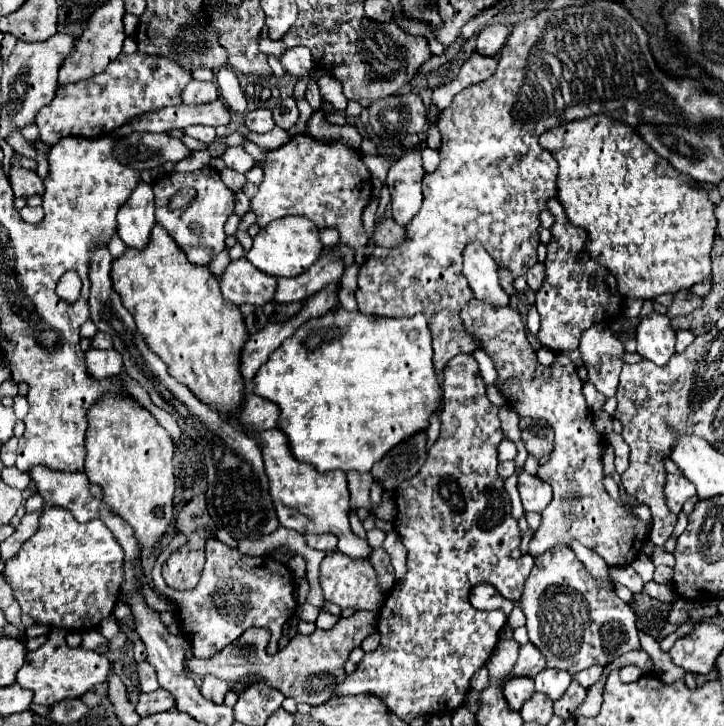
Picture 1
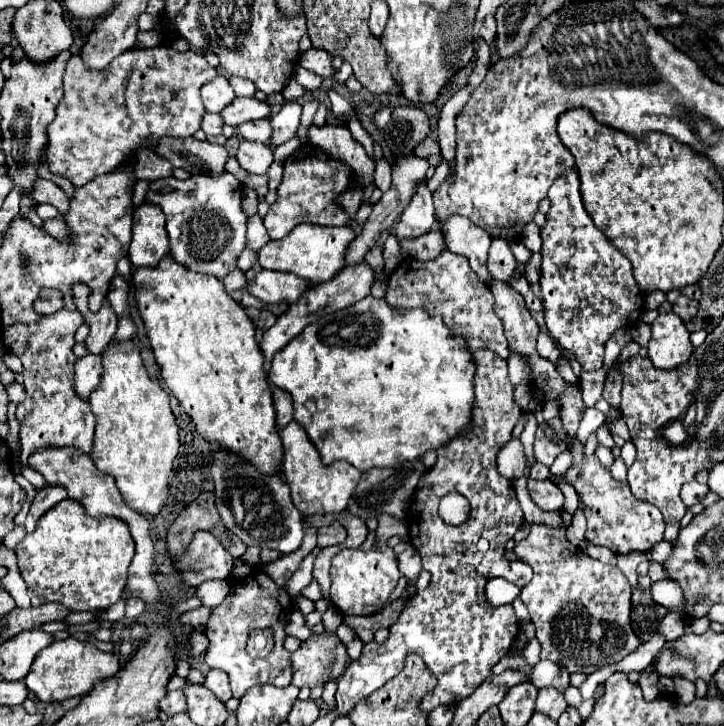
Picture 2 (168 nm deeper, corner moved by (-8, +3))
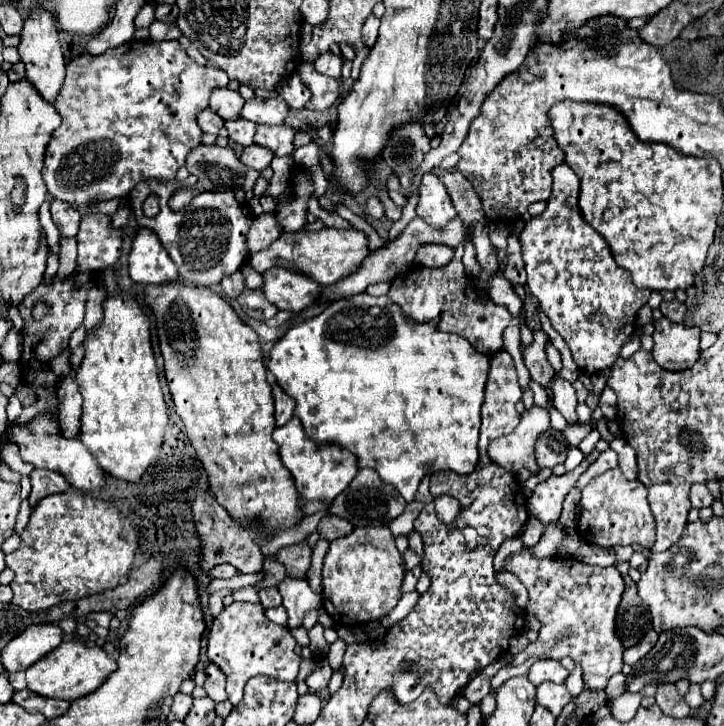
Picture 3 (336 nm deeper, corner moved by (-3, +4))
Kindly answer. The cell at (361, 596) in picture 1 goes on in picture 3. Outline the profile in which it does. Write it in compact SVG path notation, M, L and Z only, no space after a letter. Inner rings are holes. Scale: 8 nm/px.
M385 526L355 528L349 536L337 538L329 546L323 564L323 608L343 626L377 620L397 606L403 576L403 556L395 548L391 530Z

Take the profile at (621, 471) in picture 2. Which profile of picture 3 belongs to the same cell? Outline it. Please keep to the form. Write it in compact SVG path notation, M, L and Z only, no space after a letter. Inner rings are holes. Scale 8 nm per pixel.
M609 448L609 450L605 450L605 452L601 452L599 454L599 458L581 474L581 478L577 480L577 484L575 484L575 488L579 488L579 490L583 490L583 486L587 486L587 482L593 478L593 476L597 476L597 474L603 474L603 472L607 472L607 470L613 470L613 468L617 468L618 466L618 456Z

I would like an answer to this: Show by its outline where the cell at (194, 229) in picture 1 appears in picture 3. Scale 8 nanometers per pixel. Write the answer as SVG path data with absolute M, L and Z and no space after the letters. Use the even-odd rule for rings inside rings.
M189 176L183 182L177 182L177 180L139 182L133 188L133 194L129 194L127 200L129 200L129 206L131 206L139 226L147 226L159 236L163 248L169 252L171 260L175 262L181 280L185 284L195 284L195 286L213 286L213 284L219 284L223 276L237 272L245 264L245 260L249 256L249 250L245 246L245 234L249 230L253 214L245 204L239 204L235 200L235 194L231 190L225 190L225 192L209 192L209 190L199 192L189 202L191 210L171 212L169 206L167 206L169 196L175 190L179 190L181 186L189 186L189 188L195 186L195 182L197 180L193 176ZM149 194L157 194L161 198L161 202L159 202L161 212L153 218L147 218L141 210L141 204L145 202L145 198Z

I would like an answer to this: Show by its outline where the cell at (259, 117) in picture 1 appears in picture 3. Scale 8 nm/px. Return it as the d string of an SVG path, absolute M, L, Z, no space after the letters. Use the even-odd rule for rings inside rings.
M229 120L225 122L225 128L229 132L229 138L241 146L249 146L253 144L253 134L257 130L257 124L247 122L247 120Z

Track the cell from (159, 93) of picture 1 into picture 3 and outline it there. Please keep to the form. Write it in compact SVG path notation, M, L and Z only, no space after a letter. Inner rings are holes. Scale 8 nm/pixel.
M131 40L101 56L81 54L73 58L67 64L67 76L55 102L63 122L53 132L45 150L43 180L49 194L57 200L83 206L89 200L127 196L139 180L175 178L175 172L185 164L189 150L201 144L201 128L195 120L197 114L209 106L211 90L227 86L227 82L227 74L219 68L195 64L177 40Z

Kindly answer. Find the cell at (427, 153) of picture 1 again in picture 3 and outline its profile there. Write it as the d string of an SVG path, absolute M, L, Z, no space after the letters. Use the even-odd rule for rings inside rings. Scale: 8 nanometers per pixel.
M431 172L426 173L421 182L417 216L421 216L433 228L445 228L447 222L453 220L453 216L457 216L457 210L451 204L451 198L445 186Z

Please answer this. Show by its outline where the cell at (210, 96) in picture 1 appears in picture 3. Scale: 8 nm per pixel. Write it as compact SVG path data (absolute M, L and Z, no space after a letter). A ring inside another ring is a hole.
M217 88L217 90L213 90L213 94L209 98L209 108L213 112L217 112L223 120L239 118L243 104L245 104L245 100L241 98L241 94L233 92L229 88Z

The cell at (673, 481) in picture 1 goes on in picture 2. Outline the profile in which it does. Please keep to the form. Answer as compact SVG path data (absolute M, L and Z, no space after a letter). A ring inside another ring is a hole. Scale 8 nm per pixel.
M686 483L682 487L682 501L686 507L692 507L694 503L698 503L704 495L706 495L708 487L706 485L700 485L700 483Z

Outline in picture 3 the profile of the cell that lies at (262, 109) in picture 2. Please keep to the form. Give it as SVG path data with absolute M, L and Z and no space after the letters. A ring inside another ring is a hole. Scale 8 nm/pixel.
M253 96L241 108L241 118L251 120L255 124L281 124L287 114L287 108L289 106L281 98L263 100L263 98Z

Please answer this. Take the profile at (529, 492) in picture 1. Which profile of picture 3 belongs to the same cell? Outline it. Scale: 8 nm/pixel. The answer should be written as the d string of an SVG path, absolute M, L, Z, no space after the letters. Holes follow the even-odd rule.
M596 449L586 456L583 461L573 470L573 472L567 472L565 476L551 476L549 480L541 482L531 498L527 500L527 510L531 516L539 518L543 524L547 522L557 522L559 520L559 514L561 514L561 504L567 496L567 492L575 486L577 478L581 476L581 472L597 460L600 452Z

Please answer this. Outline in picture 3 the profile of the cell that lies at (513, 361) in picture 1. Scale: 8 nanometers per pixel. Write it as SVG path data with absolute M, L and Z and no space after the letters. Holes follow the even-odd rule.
M619 468L591 478L591 482L581 492L581 514L577 520L577 534L583 542L601 548L631 544L651 548L655 542L655 526L645 486L639 480L625 480Z

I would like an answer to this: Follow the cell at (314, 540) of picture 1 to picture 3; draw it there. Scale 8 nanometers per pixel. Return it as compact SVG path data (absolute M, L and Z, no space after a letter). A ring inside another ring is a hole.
M323 516L317 524L317 532L321 538L333 542L335 538L343 538L345 534L351 534L353 532L353 524L343 520L343 518L337 518L337 516Z

